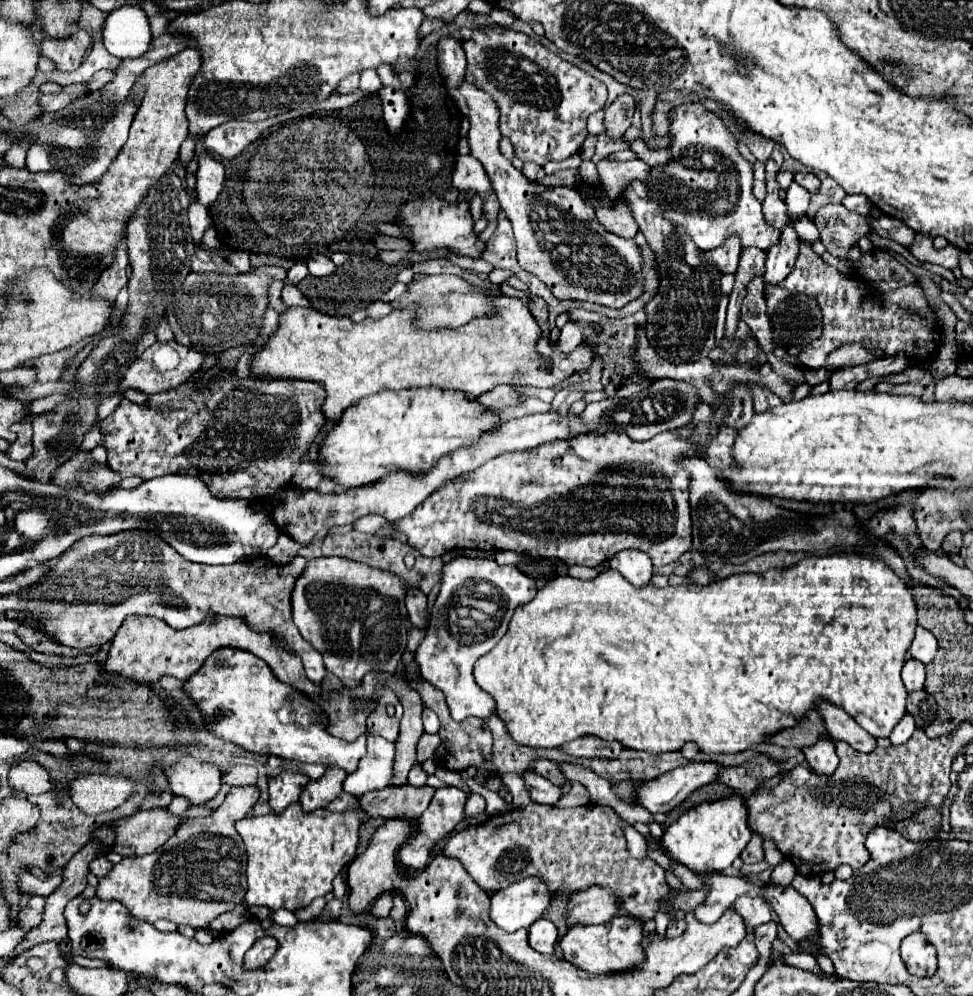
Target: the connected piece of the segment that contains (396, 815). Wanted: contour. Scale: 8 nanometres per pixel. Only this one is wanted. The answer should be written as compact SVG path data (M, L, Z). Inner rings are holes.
M384 787L380 791L370 791L360 797L362 809L370 817L384 817L384 819L418 819L422 811L426 811L432 799L434 787Z

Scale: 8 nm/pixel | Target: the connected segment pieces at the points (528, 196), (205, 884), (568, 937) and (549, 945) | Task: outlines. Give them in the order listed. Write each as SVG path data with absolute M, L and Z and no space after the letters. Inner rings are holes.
M464 81L454 93L454 99L458 109L470 117L470 131L466 135L470 155L486 167L502 211L514 227L520 267L546 283L558 299L592 301L612 309L620 309L636 299L642 293L640 249L636 243L598 225L594 207L584 203L576 189L544 187L538 181L530 181L500 153L498 107L490 95Z
M234 785L224 803L212 815L182 819L174 835L162 847L142 857L124 857L118 865L114 865L106 877L98 879L98 897L122 901L140 921L154 923L158 919L168 919L194 929L202 929L214 917L232 911L242 903L242 895L246 893L246 847L234 829L234 821L246 817L256 805L258 797L260 791L256 785Z
M618 915L612 923L600 925L572 925L568 933L562 937L560 947L564 957L570 963L580 965L588 973L612 973L612 971L626 971L642 963L644 951L640 947L642 941L642 923L630 915Z
M538 919L530 929L530 947L540 951L540 953L554 953L554 945L558 941L558 929L552 921L548 919Z

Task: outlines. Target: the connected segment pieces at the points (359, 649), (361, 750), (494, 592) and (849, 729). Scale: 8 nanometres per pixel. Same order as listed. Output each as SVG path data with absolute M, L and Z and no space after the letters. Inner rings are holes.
M318 557L312 559L292 591L292 613L300 633L310 641L324 657L324 665L346 687L356 687L362 677L372 669L384 669L394 673L402 653L406 649L406 607L404 607L402 583L396 575L366 567L346 557Z
M230 647L214 651L186 681L186 691L202 709L208 729L248 751L322 765L334 761L352 765L366 755L366 735L358 737L354 743L330 735L324 727L326 715L322 719L316 703L306 699L306 695L298 695L292 687L286 687L286 683L278 683L274 671L248 651Z
M456 557L444 563L440 593L432 607L426 635L414 657L420 665L420 673L450 673L450 693L458 689L458 721L466 717L486 719L496 711L494 697L486 695L482 687L476 687L472 673L474 663L502 639L514 609L534 599L534 595L536 581L520 573L514 565L498 565L490 559L472 557ZM474 625L476 631L470 631Z
M822 703L822 707L816 707L816 711L824 719L826 731L834 741L846 741L862 753L874 751L876 739L872 735L866 735L866 731L862 731L862 727L858 727L858 723L846 715L846 711L840 711L840 707L834 707L834 703Z

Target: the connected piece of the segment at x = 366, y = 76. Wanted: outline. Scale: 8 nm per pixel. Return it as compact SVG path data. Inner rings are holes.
M364 71L360 75L360 90L368 93L380 93L380 77L376 71Z

